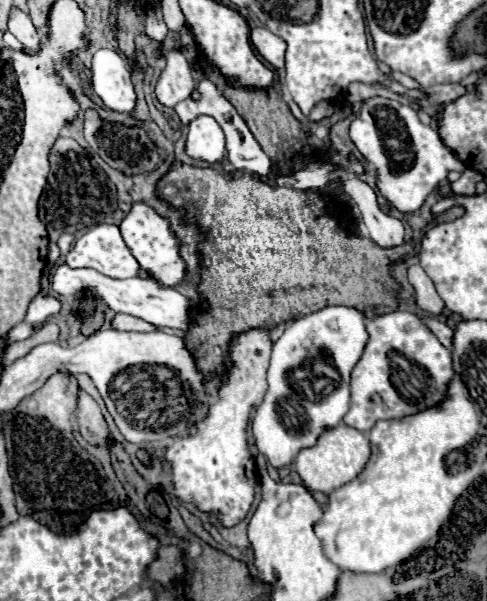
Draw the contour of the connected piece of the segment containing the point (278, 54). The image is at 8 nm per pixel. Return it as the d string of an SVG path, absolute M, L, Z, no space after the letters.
M254 28L250 32L250 40L254 48L260 52L260 56L270 62L276 70L284 68L284 52L286 52L286 42L272 34L268 28Z

